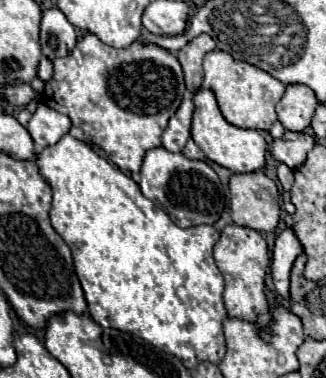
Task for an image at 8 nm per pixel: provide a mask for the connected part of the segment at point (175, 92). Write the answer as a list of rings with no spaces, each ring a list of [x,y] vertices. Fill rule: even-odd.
[[[86,34],[76,44],[72,54],[54,60],[54,76],[46,82],[44,104],[56,112],[70,116],[72,124],[82,128],[84,136],[94,146],[102,148],[124,174],[138,174],[144,154],[162,146],[162,132],[166,130],[172,114],[176,114],[184,94],[186,86],[182,68],[172,52],[154,44],[142,44],[138,40],[132,46],[118,50],[100,42],[94,34]]]

